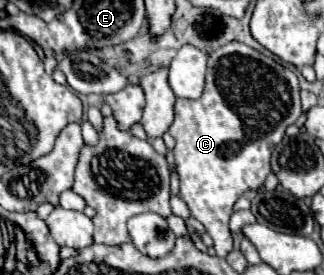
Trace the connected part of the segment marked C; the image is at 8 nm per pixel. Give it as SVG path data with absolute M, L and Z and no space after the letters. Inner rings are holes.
M230 41L228 45L222 45L214 53L210 53L202 97L196 101L176 99L174 113L176 117L170 127L170 135L176 141L174 157L180 177L180 197L186 201L190 215L206 227L208 235L214 241L216 255L226 257L232 249L232 233L228 229L228 221L234 201L244 191L262 187L266 175L270 173L272 149L282 141L286 127L302 115L298 79L282 63L258 53L256 49L240 41Z

